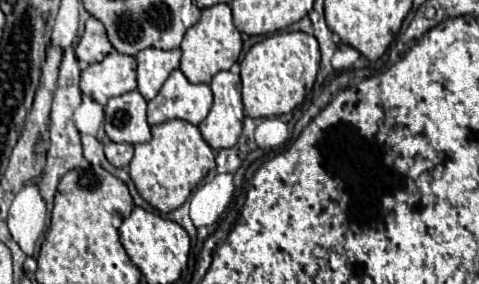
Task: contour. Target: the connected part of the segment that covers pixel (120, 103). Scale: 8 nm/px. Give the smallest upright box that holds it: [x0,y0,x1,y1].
[104,91,152,143]

